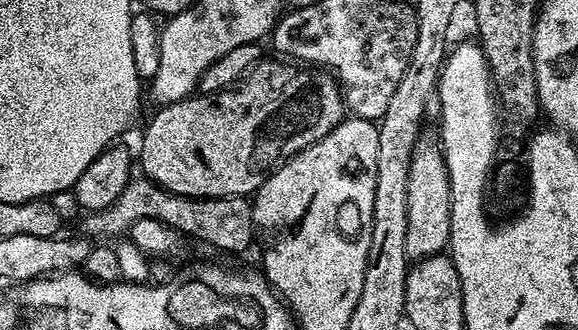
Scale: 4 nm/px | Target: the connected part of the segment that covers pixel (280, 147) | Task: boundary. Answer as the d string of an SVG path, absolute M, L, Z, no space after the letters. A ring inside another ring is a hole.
M262 61L245 76L239 83L233 84L225 91L220 91L214 95L194 94L188 99L181 99L178 103L166 103L153 115L153 120L145 127L145 132L141 135L141 171L140 174L158 183L163 189L167 189L176 195L185 195L189 199L230 199L233 195L242 197L252 196L267 181L267 177L272 171L276 171L286 159L292 155L297 155L303 149L315 145L331 129L335 129L346 118L347 108L341 93L340 86L332 74L321 69L306 69L301 65L294 65L289 61L277 61L281 63L268 63Z

